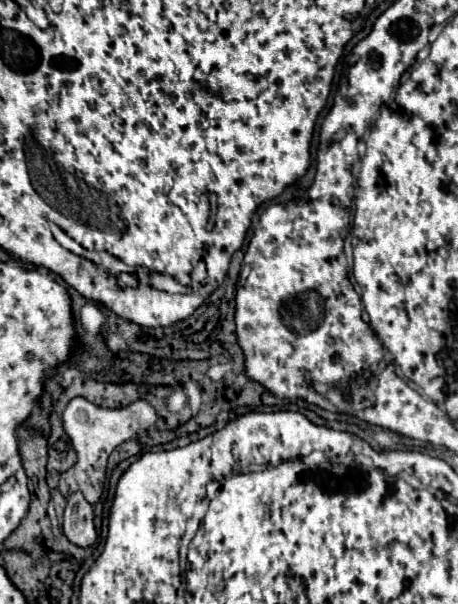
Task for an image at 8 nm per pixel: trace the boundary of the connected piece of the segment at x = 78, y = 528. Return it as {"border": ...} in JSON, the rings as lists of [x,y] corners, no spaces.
{"border":[[[75,493],[67,499],[63,533],[71,543],[79,547],[89,547],[98,539],[98,533],[93,525],[93,507],[85,501],[81,493]]]}

